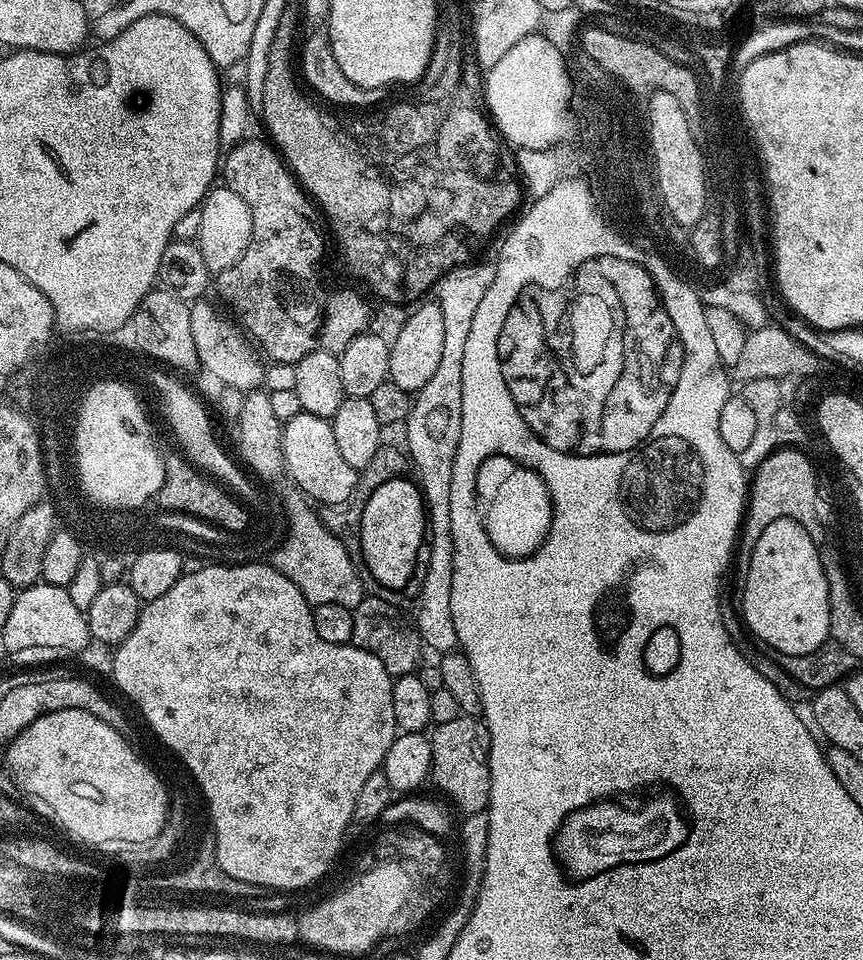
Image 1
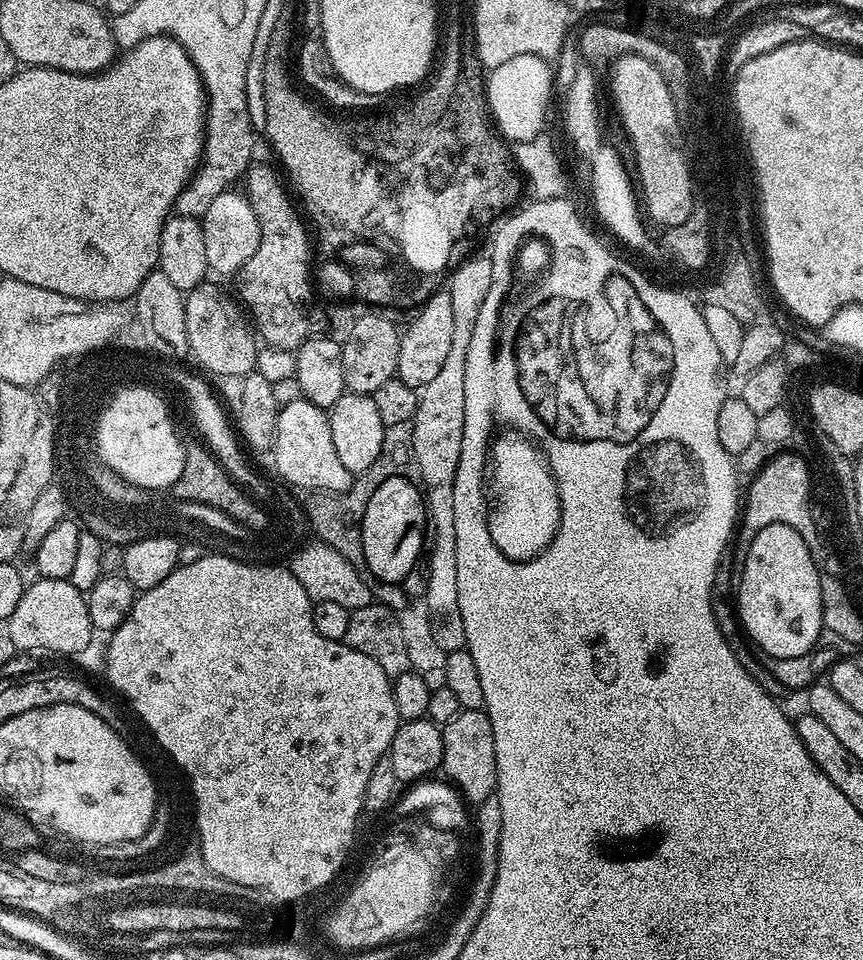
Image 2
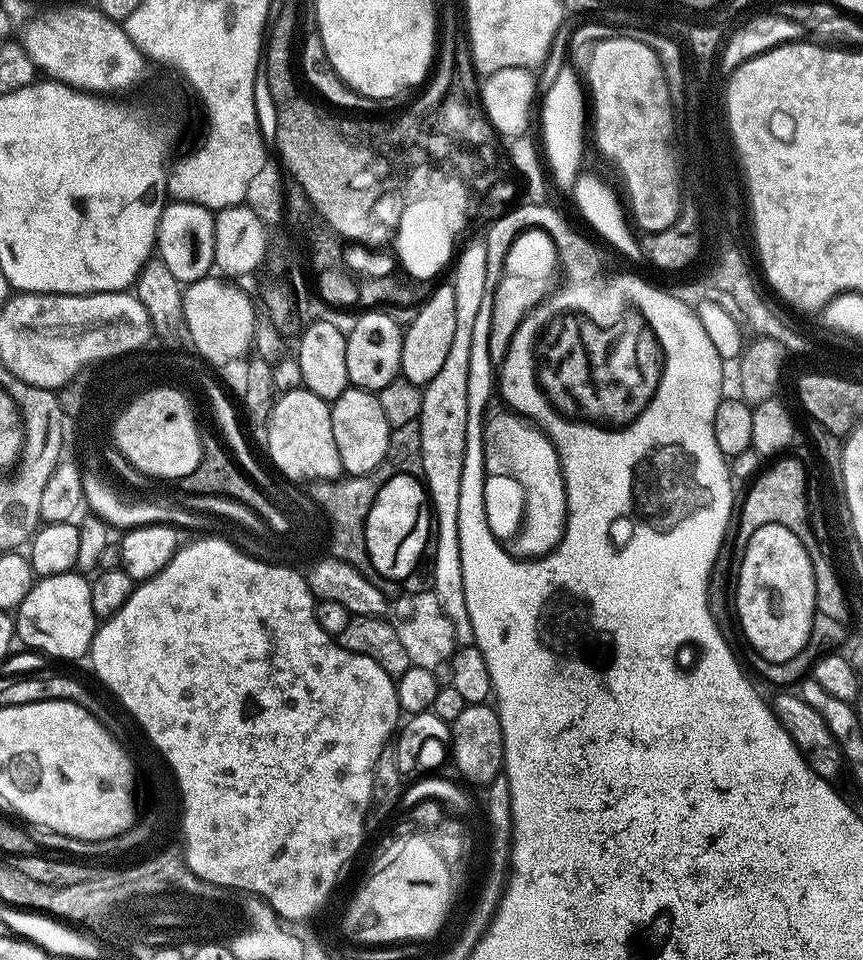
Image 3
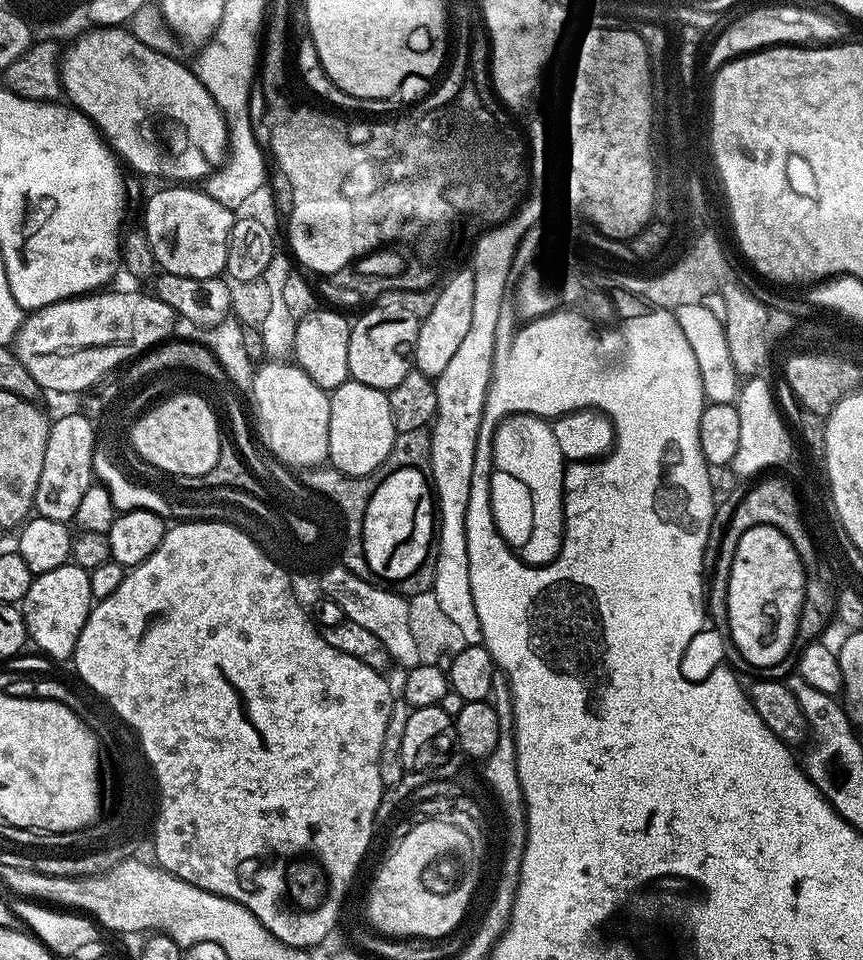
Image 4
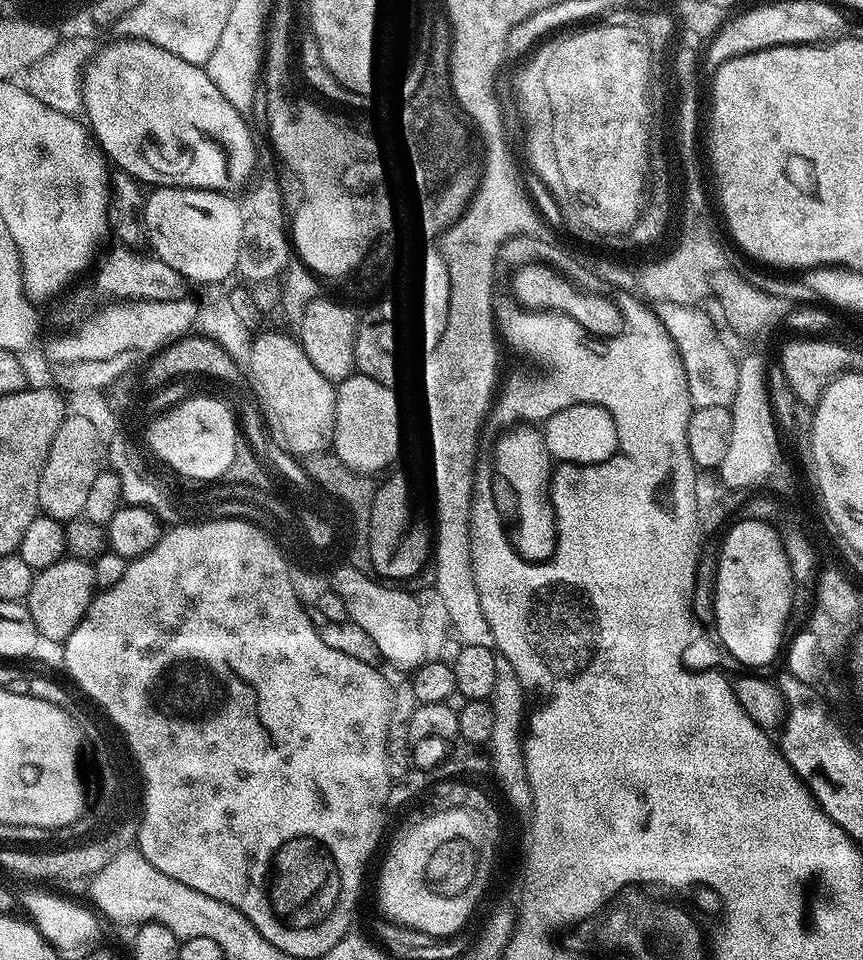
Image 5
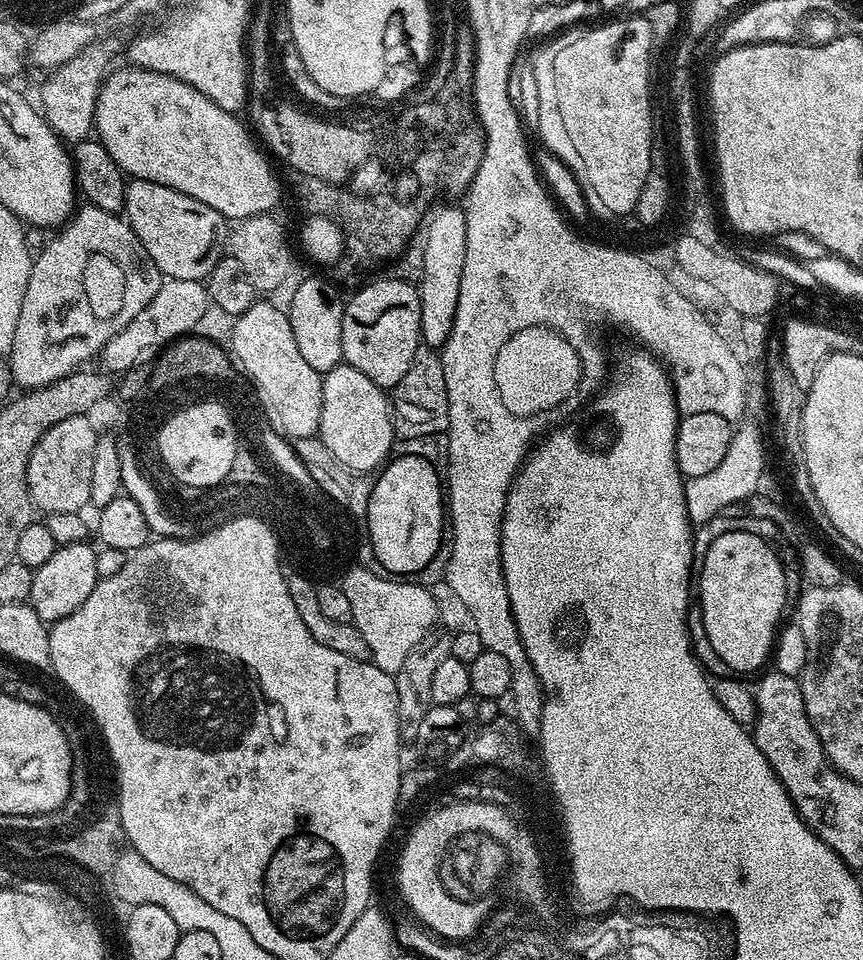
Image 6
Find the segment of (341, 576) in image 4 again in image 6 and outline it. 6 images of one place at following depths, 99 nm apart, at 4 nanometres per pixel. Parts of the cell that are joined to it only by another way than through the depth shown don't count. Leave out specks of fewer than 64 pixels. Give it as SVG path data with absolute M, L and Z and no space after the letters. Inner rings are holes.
M352 566L344 580L339 581L339 586L350 602L352 623L362 630L366 646L370 646L371 663L384 672L394 674L398 666L402 666L406 654L410 654L410 650L435 629L432 627L436 624L436 600L427 587L400 578L376 577L359 566Z

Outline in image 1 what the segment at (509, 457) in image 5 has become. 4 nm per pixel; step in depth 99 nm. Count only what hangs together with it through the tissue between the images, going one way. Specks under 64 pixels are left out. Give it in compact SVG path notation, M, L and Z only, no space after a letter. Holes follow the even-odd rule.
M516 468L498 486L484 525L491 544L508 559L531 556L543 544L552 524L552 500L544 480L535 469Z

